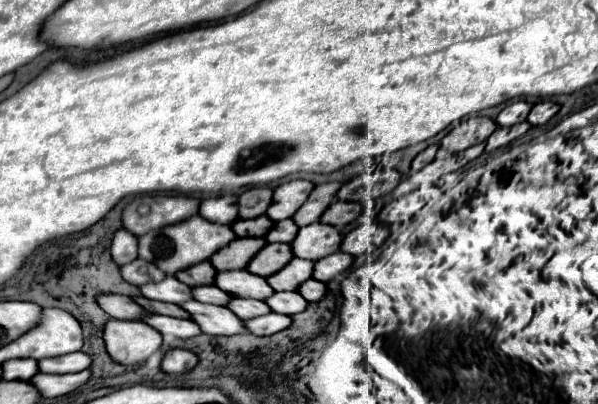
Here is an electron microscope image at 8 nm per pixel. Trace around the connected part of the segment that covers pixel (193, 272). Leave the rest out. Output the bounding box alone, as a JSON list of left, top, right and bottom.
[176,261,216,287]

